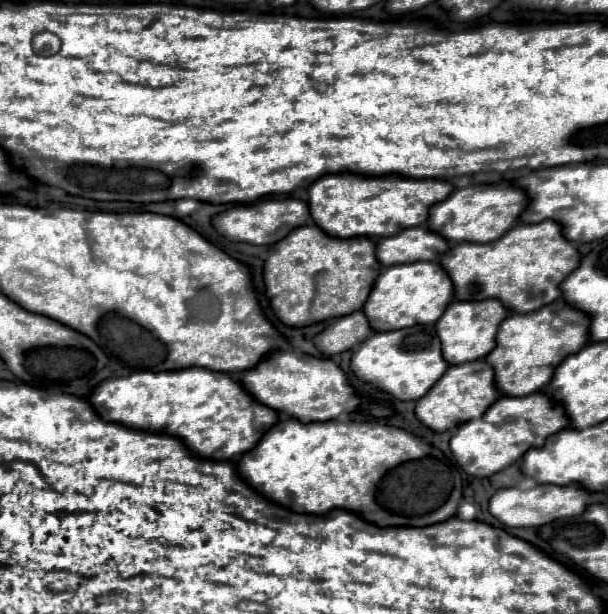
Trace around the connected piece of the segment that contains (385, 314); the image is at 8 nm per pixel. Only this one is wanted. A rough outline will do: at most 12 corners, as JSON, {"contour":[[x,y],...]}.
{"contour":[[439,262],[383,268],[363,306],[371,328],[433,324],[449,306]]}

